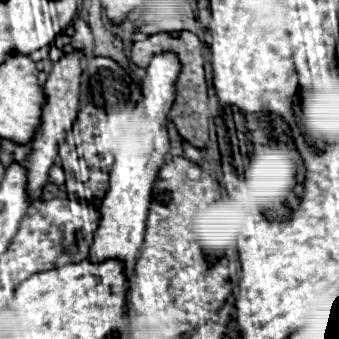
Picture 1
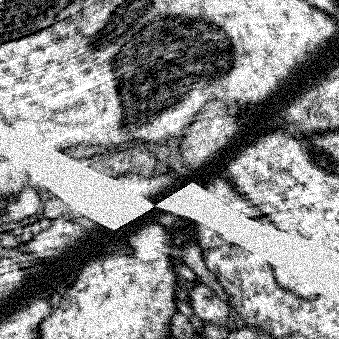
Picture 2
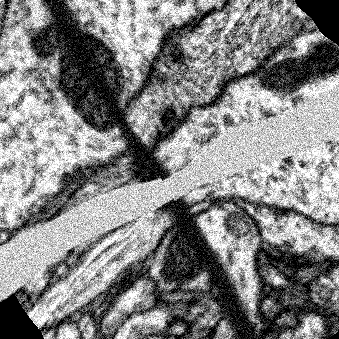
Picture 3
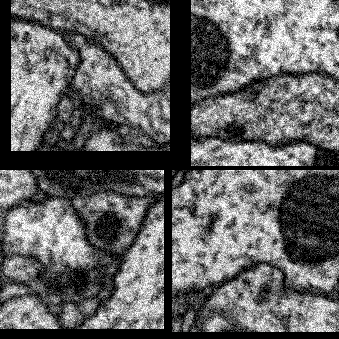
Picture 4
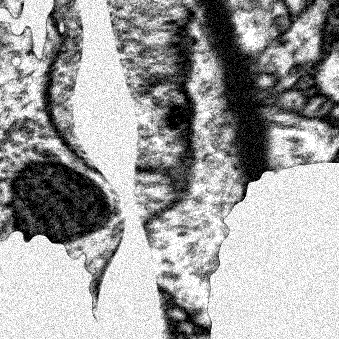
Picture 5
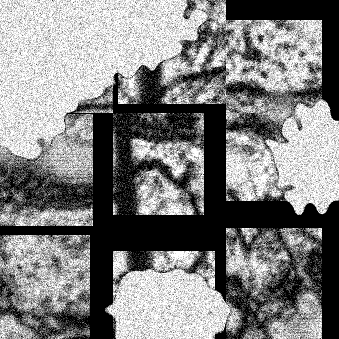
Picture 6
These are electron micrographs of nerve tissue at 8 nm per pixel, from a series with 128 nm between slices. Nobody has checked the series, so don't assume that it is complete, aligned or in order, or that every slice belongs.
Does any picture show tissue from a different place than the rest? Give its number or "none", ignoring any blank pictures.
none

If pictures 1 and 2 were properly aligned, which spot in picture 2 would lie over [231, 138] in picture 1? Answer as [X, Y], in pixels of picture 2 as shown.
[146, 112]

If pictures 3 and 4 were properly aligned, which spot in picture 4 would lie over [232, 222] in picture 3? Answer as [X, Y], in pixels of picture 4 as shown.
[51, 54]

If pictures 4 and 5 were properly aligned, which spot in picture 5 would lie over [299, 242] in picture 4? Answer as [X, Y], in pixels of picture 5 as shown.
[100, 224]

